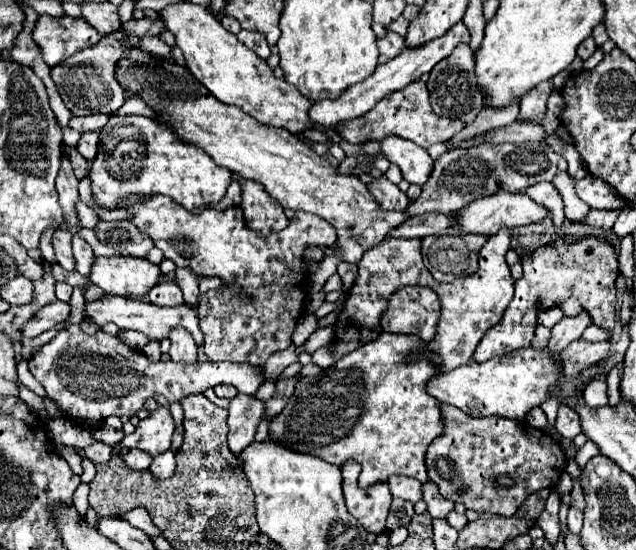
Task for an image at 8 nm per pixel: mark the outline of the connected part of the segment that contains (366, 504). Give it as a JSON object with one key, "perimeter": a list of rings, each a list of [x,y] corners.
{"perimeter":[[[353,460],[343,462],[341,472],[343,472],[343,496],[347,510],[363,524],[367,532],[381,534],[385,530],[385,518],[391,502],[387,484],[377,482],[369,488],[359,488],[357,486],[359,470]]]}

